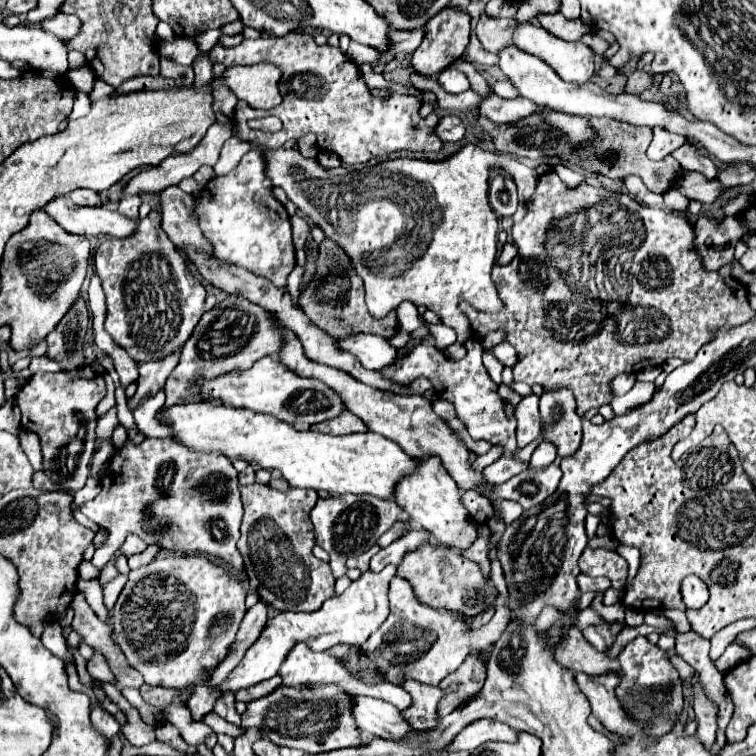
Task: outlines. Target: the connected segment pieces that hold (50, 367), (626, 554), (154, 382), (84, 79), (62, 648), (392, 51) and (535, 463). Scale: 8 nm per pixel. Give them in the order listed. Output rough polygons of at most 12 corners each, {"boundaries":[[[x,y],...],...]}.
{"boundaries":[[[36,357],[30,371],[60,371],[58,363],[48,357]],[[619,545],[617,552],[628,563],[626,587],[634,581],[640,566],[636,547]],[[180,351],[140,365],[130,411],[154,397],[176,367]],[[84,65],[78,71],[66,73],[76,89],[92,91],[95,73]],[[62,627],[46,629],[42,643],[62,661],[74,661],[66,649]],[[388,31],[388,55],[414,53],[424,31]],[[542,441],[533,452],[528,470],[542,469],[557,456],[550,441]]]}

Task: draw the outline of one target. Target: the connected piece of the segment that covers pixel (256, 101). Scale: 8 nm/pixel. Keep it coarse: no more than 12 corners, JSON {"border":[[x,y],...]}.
{"border":[[268,63],[230,67],[226,85],[256,109],[282,101],[280,69]]}

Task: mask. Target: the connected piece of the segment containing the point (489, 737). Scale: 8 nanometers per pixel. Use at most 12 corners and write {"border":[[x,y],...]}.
{"border":[[494,719],[466,725],[446,753],[472,753],[486,741],[512,741],[516,731]]}

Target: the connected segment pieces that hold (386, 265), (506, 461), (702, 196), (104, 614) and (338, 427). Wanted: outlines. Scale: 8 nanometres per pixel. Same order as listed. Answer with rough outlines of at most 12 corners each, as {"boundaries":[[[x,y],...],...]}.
{"boundaries":[[[472,143],[442,161],[266,171],[350,257],[370,315],[402,301],[468,339],[490,279],[492,169],[538,175]],[[502,455],[482,475],[488,483],[506,483],[526,465]],[[678,169],[672,189],[688,199],[712,203],[720,181]],[[78,577],[78,591],[86,593],[92,611],[106,623],[110,611],[102,603],[98,581]],[[344,409],[338,417],[312,429],[330,435],[364,433],[366,425]]]}

